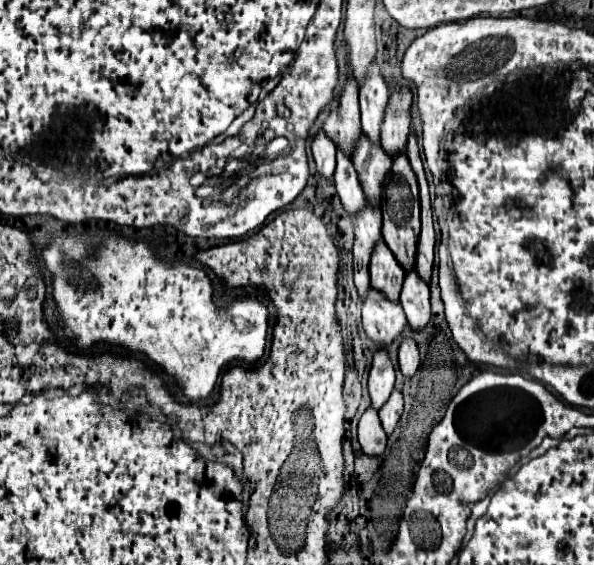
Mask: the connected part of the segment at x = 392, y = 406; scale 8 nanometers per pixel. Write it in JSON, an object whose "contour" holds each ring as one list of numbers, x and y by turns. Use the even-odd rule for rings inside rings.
{"contour":[[394,389,392,395,390,395,390,399,388,399,388,403,384,403,384,407,378,411,382,427,384,427,384,431,388,435,394,431,400,415,402,415,402,405,404,405,402,403,402,393,398,389]]}

